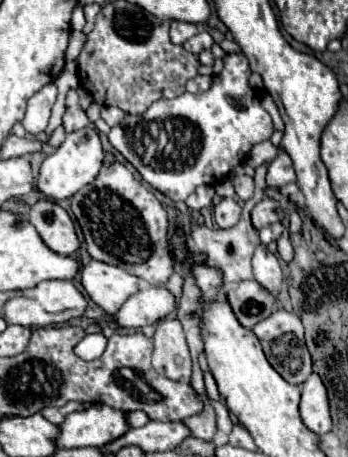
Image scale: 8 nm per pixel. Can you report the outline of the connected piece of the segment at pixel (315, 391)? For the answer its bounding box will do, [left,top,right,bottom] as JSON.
[300,374,332,436]

